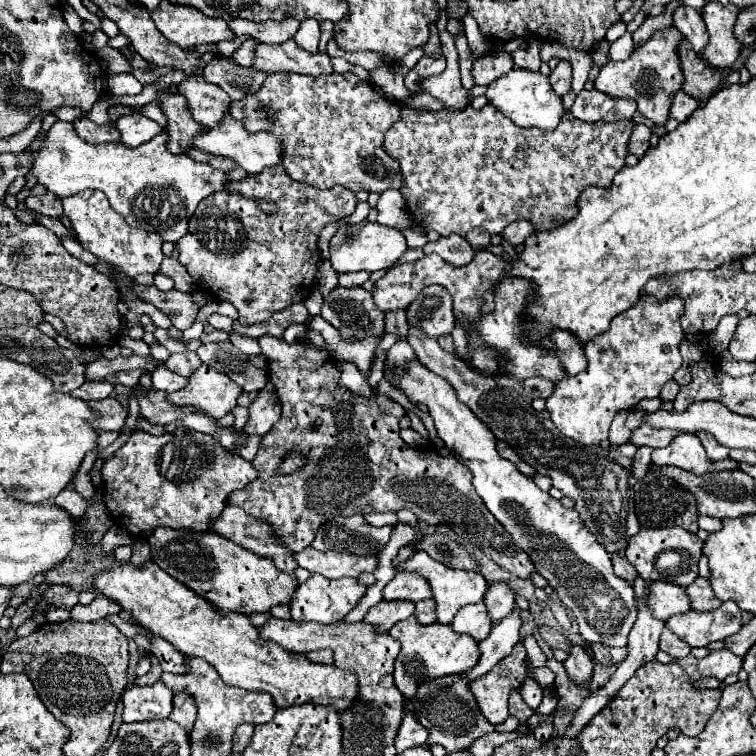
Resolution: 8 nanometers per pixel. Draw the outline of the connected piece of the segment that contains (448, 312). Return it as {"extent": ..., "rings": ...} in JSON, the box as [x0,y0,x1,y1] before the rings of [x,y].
{"extent":[406,284,454,338],"rings":[[[436,284],[424,288],[420,296],[406,310],[408,322],[418,326],[430,338],[438,338],[442,334],[450,334],[454,328],[454,312],[452,312],[452,296],[446,288]]]}

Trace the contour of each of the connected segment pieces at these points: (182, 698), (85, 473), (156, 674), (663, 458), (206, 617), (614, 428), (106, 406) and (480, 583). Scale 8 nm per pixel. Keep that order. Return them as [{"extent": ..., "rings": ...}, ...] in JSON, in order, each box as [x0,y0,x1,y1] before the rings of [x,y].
[{"extent":[170,692,196,732],"rings":[[[174,692],[174,710],[170,718],[180,726],[184,726],[186,732],[192,732],[192,726],[196,720],[196,704],[192,696],[188,696],[186,692]]]},{"extent":[72,452,98,504],"rings":[[[90,452],[90,454],[86,456],[86,460],[82,462],[78,474],[76,474],[74,480],[72,480],[74,490],[76,490],[78,494],[82,494],[82,496],[88,500],[88,504],[90,504],[90,498],[92,498],[92,494],[94,494],[94,490],[96,490],[94,484],[92,484],[92,480],[90,480],[90,470],[92,470],[92,466],[94,466],[94,462],[96,462],[96,454],[98,454],[98,452]]]},{"extent":[136,656,162,684],"rings":[[[150,656],[150,662],[152,662],[152,668],[146,676],[138,676],[136,678],[136,684],[154,684],[160,680],[162,676],[162,668],[160,668],[160,662],[156,660],[156,656]]]},{"extent":[652,434,738,474],"rings":[[[680,434],[668,448],[660,448],[652,452],[652,462],[656,466],[676,466],[684,468],[692,474],[708,474],[708,472],[724,472],[724,470],[738,470],[738,462],[728,458],[720,462],[708,460],[704,446],[700,444],[698,436]]]},{"extent":[94,562,358,710],"rings":[[[148,562],[142,568],[134,564],[120,564],[116,570],[96,576],[94,586],[106,598],[116,600],[122,610],[132,612],[140,626],[168,640],[184,656],[196,656],[210,662],[226,684],[244,690],[268,692],[276,708],[312,702],[344,710],[358,698],[358,676],[354,672],[314,664],[306,658],[306,654],[288,652],[280,644],[260,638],[260,630],[244,614],[220,616],[204,598],[184,588],[178,580],[172,580],[172,576],[160,570],[154,562]]]},{"extent":[610,410,632,444],"rings":[[[622,410],[614,416],[612,420],[612,426],[610,426],[610,444],[624,444],[628,440],[628,436],[632,436],[632,430],[626,428],[626,416],[628,416],[628,410]]]},{"extent":[90,398,128,430],"rings":[[[104,398],[104,400],[98,400],[98,402],[90,402],[90,406],[100,412],[100,418],[96,418],[92,422],[92,426],[96,430],[122,430],[124,422],[126,422],[126,416],[128,416],[128,408],[122,406],[116,398]]]},{"extent":[400,552,486,624],"rings":[[[414,552],[412,558],[408,558],[404,564],[400,564],[400,572],[418,572],[422,574],[428,584],[432,586],[432,592],[434,592],[434,600],[436,600],[436,616],[438,616],[438,622],[440,624],[450,624],[452,618],[456,616],[456,612],[466,606],[466,604],[476,604],[476,602],[482,602],[484,600],[484,594],[486,594],[486,580],[476,574],[476,572],[464,572],[464,570],[452,570],[452,568],[446,568],[444,564],[432,560],[426,552]]]}]

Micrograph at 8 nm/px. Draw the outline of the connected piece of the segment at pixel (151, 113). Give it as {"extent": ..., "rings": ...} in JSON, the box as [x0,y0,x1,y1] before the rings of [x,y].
{"extent":[142,101,166,127],"rings":[[[157,101],[148,103],[143,106],[142,114],[146,117],[150,117],[152,120],[158,122],[162,127],[166,126],[166,117],[160,109],[160,103]]]}

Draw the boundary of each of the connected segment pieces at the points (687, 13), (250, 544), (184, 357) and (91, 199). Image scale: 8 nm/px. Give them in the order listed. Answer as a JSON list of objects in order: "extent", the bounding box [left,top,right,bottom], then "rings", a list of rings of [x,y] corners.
[{"extent":[674,6,708,56],"rings":[[[680,6],[674,14],[674,26],[684,34],[684,38],[692,44],[694,52],[702,56],[706,44],[708,44],[708,30],[702,20],[702,16],[688,6]]]},{"extent":[212,506,298,574],"rings":[[[226,506],[220,518],[214,522],[212,530],[244,548],[250,548],[258,556],[272,558],[282,572],[290,574],[298,568],[296,560],[292,560],[294,552],[288,552],[284,544],[276,544],[276,540],[272,540],[272,530],[268,524],[248,516],[238,506]]]},{"extent":[164,352,202,376],"rings":[[[180,352],[180,354],[170,354],[170,358],[164,362],[164,366],[180,376],[192,376],[192,372],[202,364],[202,360],[196,356],[196,352]]]},{"extent":[62,190,164,278],"rings":[[[84,190],[80,194],[64,198],[62,202],[64,202],[64,212],[70,218],[84,250],[92,252],[94,256],[98,256],[104,262],[124,268],[124,272],[132,278],[142,272],[150,272],[150,274],[158,272],[160,262],[164,260],[162,238],[156,236],[154,232],[138,230],[138,228],[132,228],[128,222],[124,222],[122,216],[112,210],[104,192]]]}]

